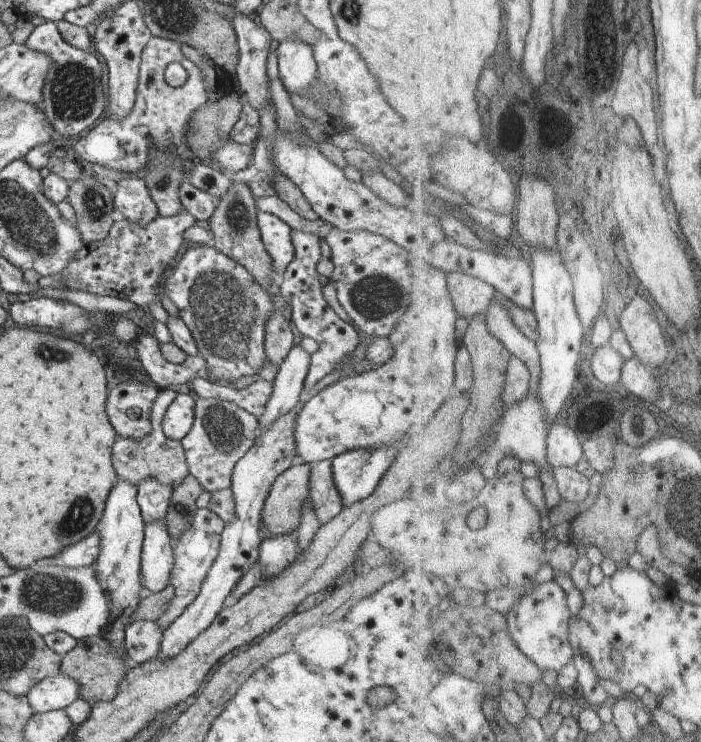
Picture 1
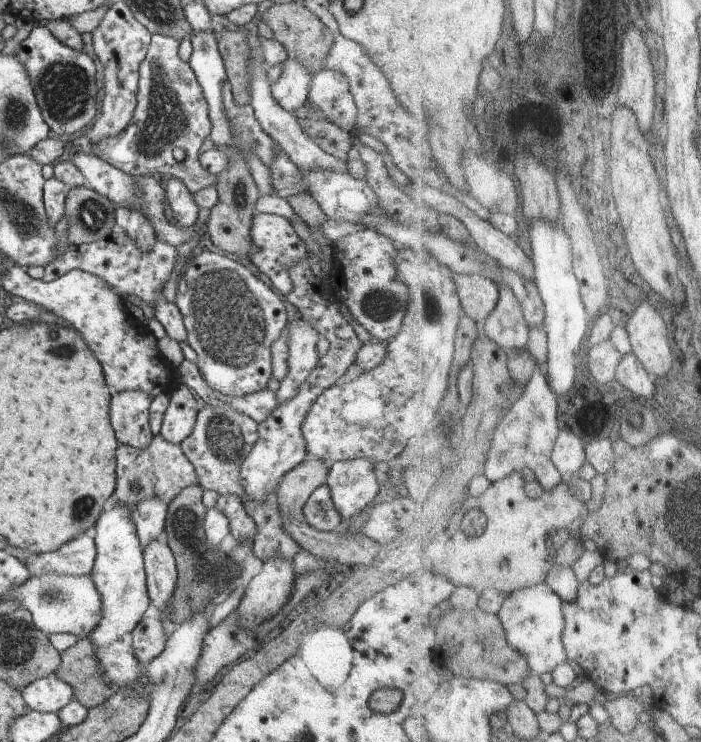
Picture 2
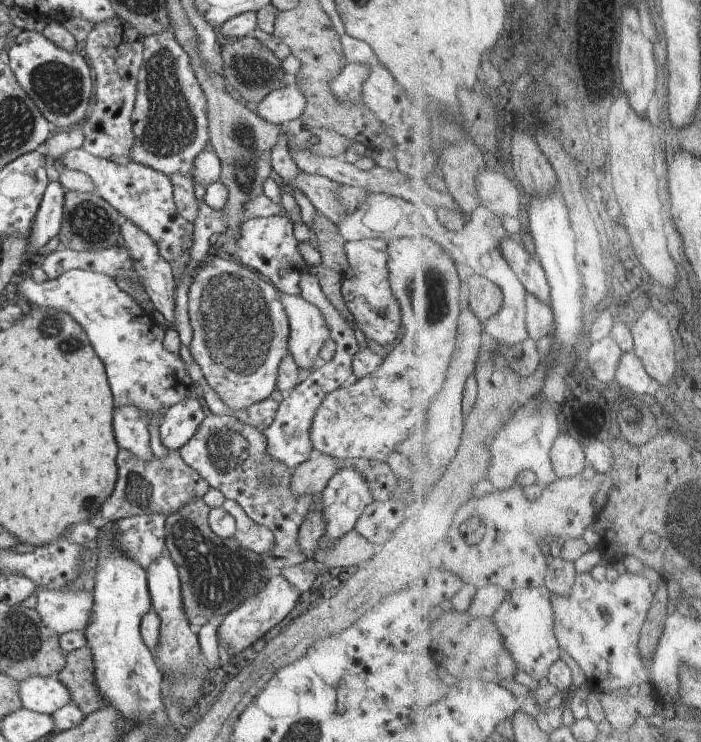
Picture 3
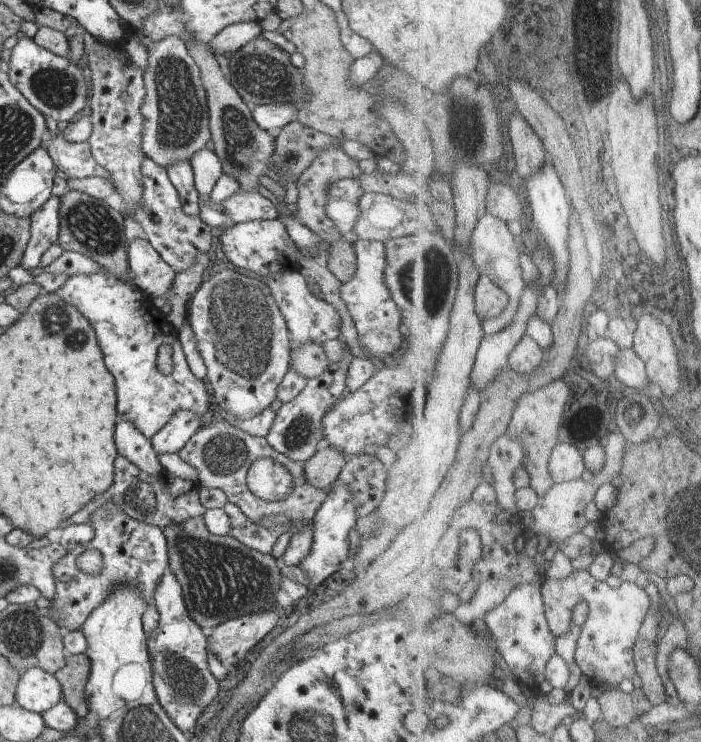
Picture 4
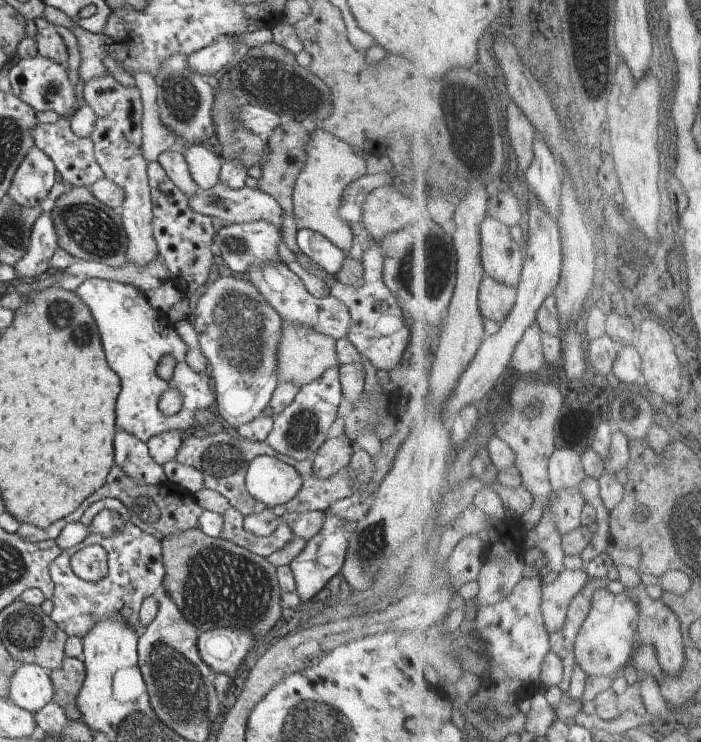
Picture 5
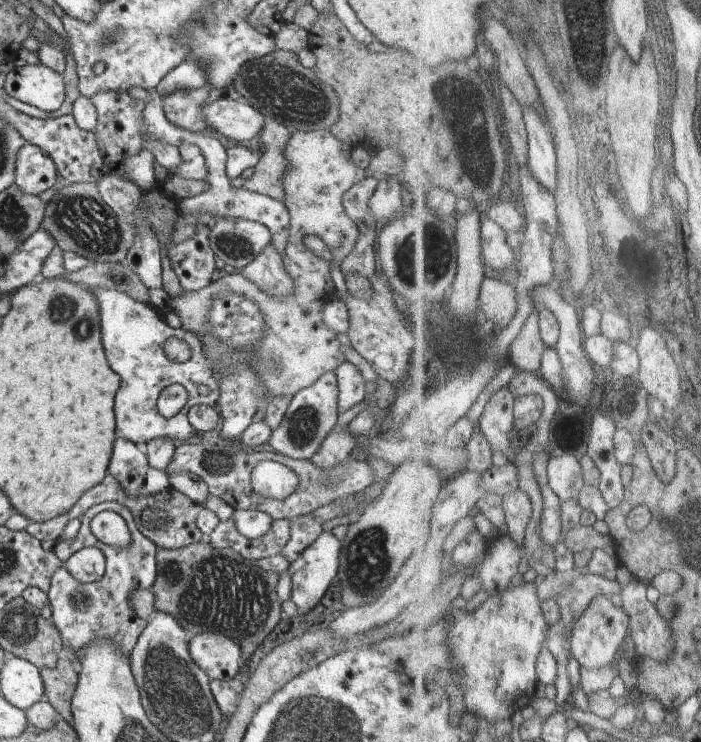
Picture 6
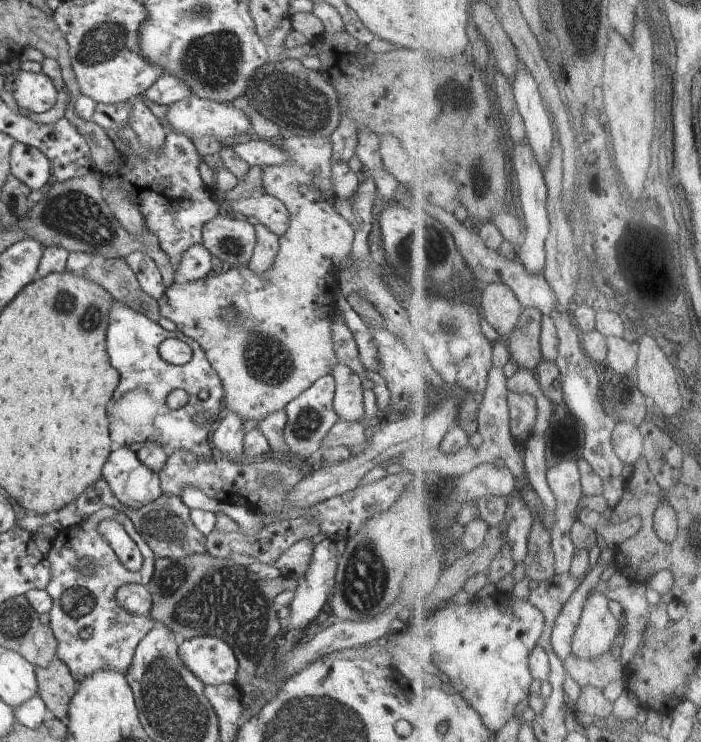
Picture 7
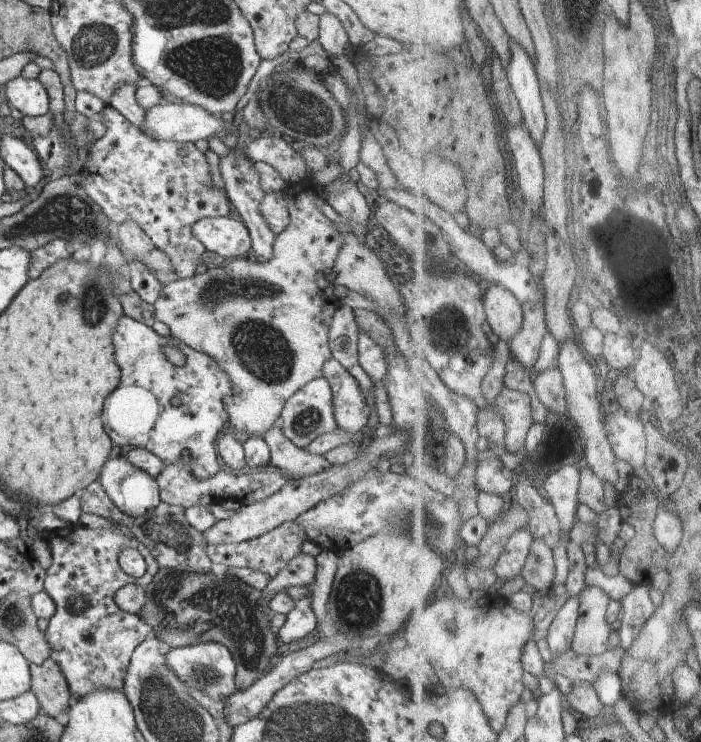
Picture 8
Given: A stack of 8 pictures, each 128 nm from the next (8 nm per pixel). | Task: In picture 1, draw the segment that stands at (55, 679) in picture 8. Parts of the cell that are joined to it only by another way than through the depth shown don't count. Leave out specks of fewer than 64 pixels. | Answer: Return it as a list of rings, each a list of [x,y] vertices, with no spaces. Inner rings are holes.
[[[96,635],[77,641],[76,646],[62,657],[60,672],[76,679],[81,686],[80,698],[94,705],[98,701],[111,701],[117,696],[119,684],[130,665],[126,652],[112,649],[104,637]]]

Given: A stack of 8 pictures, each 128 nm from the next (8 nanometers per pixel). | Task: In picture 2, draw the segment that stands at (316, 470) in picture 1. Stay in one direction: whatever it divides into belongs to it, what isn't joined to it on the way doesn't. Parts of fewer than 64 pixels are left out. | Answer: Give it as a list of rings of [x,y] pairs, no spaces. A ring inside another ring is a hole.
[[[327,484],[319,486],[303,506],[305,521],[318,532],[341,529],[339,512],[334,508]]]

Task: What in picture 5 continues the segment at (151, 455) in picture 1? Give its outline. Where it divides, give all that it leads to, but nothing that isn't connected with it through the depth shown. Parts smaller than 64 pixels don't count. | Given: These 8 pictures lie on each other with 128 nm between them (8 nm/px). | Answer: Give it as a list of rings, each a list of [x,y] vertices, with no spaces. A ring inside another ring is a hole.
[[[113,465],[108,473],[106,482],[99,488],[98,492],[92,493],[72,514],[53,522],[45,529],[33,524],[22,523],[17,533],[22,538],[33,543],[48,540],[48,538],[56,539],[66,524],[79,521],[84,511],[91,504],[108,497],[122,501],[123,505],[129,510],[131,521],[140,530],[155,536],[158,540],[172,535],[179,535],[190,529],[196,529],[199,526],[199,518],[203,511],[203,508],[196,502],[195,495],[190,495],[180,485],[170,481],[167,481],[164,486],[140,485],[130,478],[118,465]]]

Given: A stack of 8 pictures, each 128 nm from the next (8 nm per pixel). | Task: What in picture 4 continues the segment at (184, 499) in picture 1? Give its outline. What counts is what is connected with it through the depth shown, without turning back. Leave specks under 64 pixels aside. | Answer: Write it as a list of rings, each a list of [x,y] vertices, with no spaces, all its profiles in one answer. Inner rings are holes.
[[[203,515],[188,519],[179,525],[163,530],[167,540],[170,571],[180,583],[183,599],[190,618],[204,631],[209,632],[216,625],[228,619],[268,611],[276,602],[276,592],[281,588],[281,573],[276,559],[244,546],[232,535],[213,535],[205,525]]]

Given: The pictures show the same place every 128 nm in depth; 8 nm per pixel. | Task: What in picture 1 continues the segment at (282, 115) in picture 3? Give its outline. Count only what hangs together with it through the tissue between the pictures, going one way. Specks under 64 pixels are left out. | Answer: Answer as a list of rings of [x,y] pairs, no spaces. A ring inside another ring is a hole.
[[[282,41],[276,54],[279,76],[286,92],[302,95],[317,75],[313,47],[302,41]]]

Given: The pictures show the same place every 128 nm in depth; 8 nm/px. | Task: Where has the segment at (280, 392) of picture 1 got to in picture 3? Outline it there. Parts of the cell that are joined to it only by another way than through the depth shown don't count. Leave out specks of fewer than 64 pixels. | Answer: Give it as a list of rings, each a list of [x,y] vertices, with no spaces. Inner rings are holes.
[[[300,293],[280,294],[289,320],[289,351],[304,377],[317,366],[319,350],[331,337],[330,329],[320,309]]]

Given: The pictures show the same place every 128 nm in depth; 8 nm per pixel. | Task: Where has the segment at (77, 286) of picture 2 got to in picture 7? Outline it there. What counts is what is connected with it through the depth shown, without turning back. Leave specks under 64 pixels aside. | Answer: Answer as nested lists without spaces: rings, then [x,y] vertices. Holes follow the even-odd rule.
[[[115,301],[114,306],[112,306],[112,310],[110,310],[108,328],[106,328],[106,352],[108,354],[110,364],[112,364],[112,367],[120,374],[118,387],[116,388],[108,406],[106,406],[106,408],[108,408],[108,422],[110,422],[108,426],[108,428],[110,428],[110,439],[115,447],[128,447],[138,440],[155,440],[160,438],[160,436],[156,436],[157,434],[154,432],[154,424],[151,419],[157,409],[164,408],[164,410],[166,410],[166,414],[168,414],[168,412],[172,412],[172,410],[168,410],[168,408],[166,408],[166,396],[168,396],[172,390],[183,389],[189,395],[189,402],[186,406],[174,412],[174,414],[176,414],[176,418],[178,418],[176,432],[180,432],[180,420],[184,422],[184,428],[182,428],[184,432],[186,432],[186,422],[188,422],[186,451],[190,450],[190,452],[192,452],[192,450],[196,448],[196,450],[204,451],[206,454],[208,451],[208,434],[210,434],[211,431],[211,424],[216,421],[218,414],[220,414],[220,402],[223,400],[224,388],[218,374],[216,374],[212,369],[210,362],[206,359],[202,346],[197,344],[192,340],[192,338],[184,336],[184,334],[181,334],[177,330],[174,332],[164,330],[160,324],[153,322],[142,313],[132,310],[132,308],[122,302]],[[168,338],[182,340],[182,342],[186,342],[186,344],[192,348],[192,358],[190,358],[190,362],[183,366],[172,365],[165,362],[160,357],[158,346]],[[200,390],[208,390],[208,398],[206,398],[206,400],[200,400],[200,398],[198,398]],[[196,414],[206,416],[206,420],[202,424],[196,424]]]

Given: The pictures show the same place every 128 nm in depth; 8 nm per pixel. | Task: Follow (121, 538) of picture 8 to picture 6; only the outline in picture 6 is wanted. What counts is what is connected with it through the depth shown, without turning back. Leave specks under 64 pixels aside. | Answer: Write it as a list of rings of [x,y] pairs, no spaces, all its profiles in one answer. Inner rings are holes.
[[[115,501],[104,502],[97,506],[92,506],[86,514],[81,517],[82,526],[78,536],[74,540],[57,541],[53,552],[64,564],[66,560],[75,554],[78,550],[85,547],[97,547],[102,550],[106,556],[106,570],[104,576],[94,583],[80,583],[75,580],[65,567],[56,568],[52,576],[50,590],[47,593],[50,606],[52,607],[51,623],[56,626],[60,637],[62,638],[63,648],[70,648],[78,659],[84,656],[84,648],[90,642],[98,638],[108,638],[112,644],[120,646],[124,654],[131,655],[138,638],[142,635],[147,621],[138,618],[130,606],[130,600],[135,591],[140,589],[151,589],[156,582],[158,574],[158,564],[156,554],[158,546],[143,536],[136,527],[135,519],[131,511]],[[103,511],[116,512],[124,520],[132,536],[132,544],[128,548],[116,548],[116,546],[107,546],[96,539],[96,536],[90,531],[90,522],[92,518]]]

